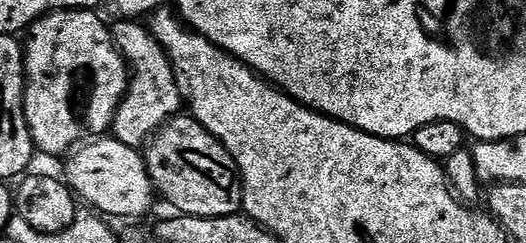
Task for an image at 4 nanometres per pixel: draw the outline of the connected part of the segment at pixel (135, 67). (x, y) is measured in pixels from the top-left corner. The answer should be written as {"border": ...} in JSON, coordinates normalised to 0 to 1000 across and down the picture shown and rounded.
{"border":[[[226,82],[211,107],[211,156],[219,189],[234,222],[234,243],[241,255],[245,292],[245,350],[241,391],[236,395],[232,428],[219,465],[219,502],[211,519],[209,547],[230,593],[270,605],[293,556],[295,539],[316,502],[325,498],[342,465],[340,436],[350,432],[348,391],[342,387],[333,342],[333,300],[325,276],[325,251],[317,243],[317,222],[306,198],[306,181],[287,144],[285,119],[264,82]]]}

